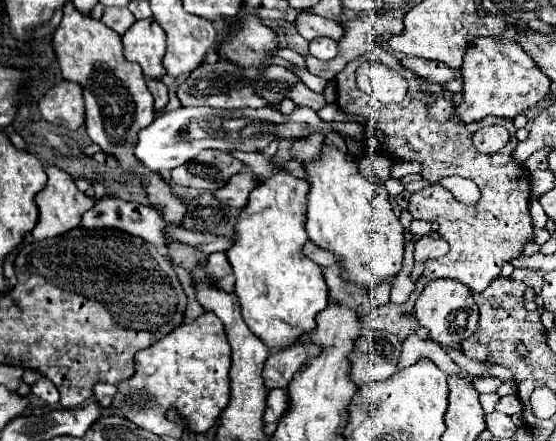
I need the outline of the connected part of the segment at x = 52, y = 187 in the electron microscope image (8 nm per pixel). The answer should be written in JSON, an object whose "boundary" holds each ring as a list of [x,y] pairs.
{"boundary":[[[49,167],[49,169],[45,169],[45,173],[47,173],[47,187],[37,195],[37,205],[39,205],[41,219],[39,219],[37,227],[33,229],[33,233],[31,233],[37,241],[51,239],[51,237],[63,235],[63,233],[79,227],[83,213],[89,211],[95,205],[95,199],[87,197],[85,193],[81,193],[77,189],[73,177],[67,175],[65,171],[57,169],[57,167]]]}

